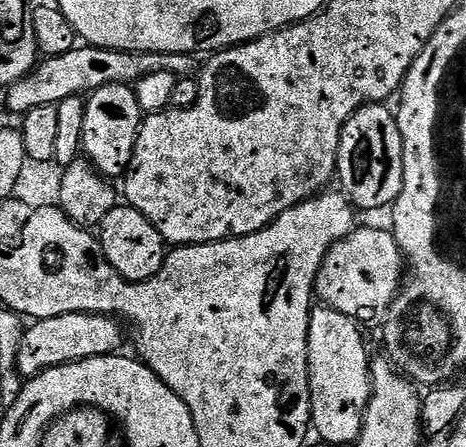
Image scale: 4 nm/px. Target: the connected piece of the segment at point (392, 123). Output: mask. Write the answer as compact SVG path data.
M386 104L361 106L342 130L336 178L339 183L342 181L341 189L359 211L393 207L404 184L402 137L395 111L388 107Z

